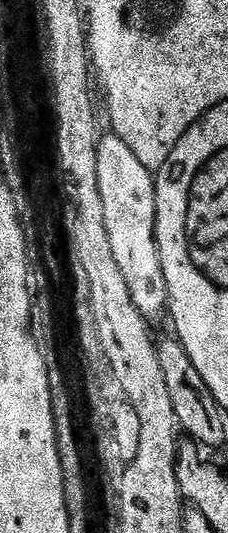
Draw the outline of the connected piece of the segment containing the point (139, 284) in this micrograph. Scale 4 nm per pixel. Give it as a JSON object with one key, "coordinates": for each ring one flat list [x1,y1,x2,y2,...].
{"coordinates":[[115,135,99,138,96,155,98,157,98,191,102,197,102,215,106,217,106,235,110,235,110,248,114,251,114,260,126,278,126,287,130,287,130,299,134,299,134,307,138,307,144,320,155,323,160,316,165,316,168,304,166,279,162,271,162,259,156,242,156,183,153,170,142,167,138,163,138,155,122,143]]}

